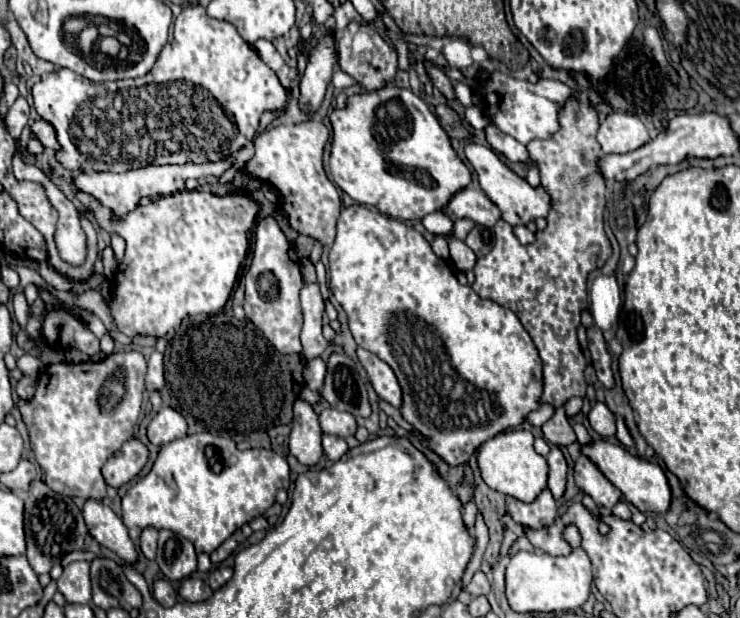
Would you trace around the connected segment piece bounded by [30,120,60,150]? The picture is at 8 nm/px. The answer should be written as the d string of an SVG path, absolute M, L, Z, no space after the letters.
M44 120L34 122L30 130L32 130L32 134L40 140L40 144L42 144L42 146L46 146L46 148L54 148L54 150L58 150L58 148L60 148L60 146L58 146L58 142L56 142L54 128L50 128L50 124L46 124Z

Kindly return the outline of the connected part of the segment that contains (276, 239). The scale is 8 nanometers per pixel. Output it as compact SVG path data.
M268 216L262 218L256 226L254 234L254 256L252 266L244 274L246 282L246 300L244 312L254 322L256 328L274 344L274 348L282 354L302 354L300 344L300 328L302 328L302 310L298 294L304 288L304 280L300 274L300 260L294 246L286 240L278 222Z

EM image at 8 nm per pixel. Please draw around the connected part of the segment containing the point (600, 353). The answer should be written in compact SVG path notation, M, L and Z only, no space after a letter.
M590 326L586 330L586 334L588 334L588 350L590 350L590 356L592 356L592 366L596 370L596 376L606 388L612 388L614 386L614 376L612 376L612 370L610 370L612 358L608 354L602 330L598 326Z

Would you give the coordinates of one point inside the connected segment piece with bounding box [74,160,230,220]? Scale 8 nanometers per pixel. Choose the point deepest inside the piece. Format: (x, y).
(121, 192)

